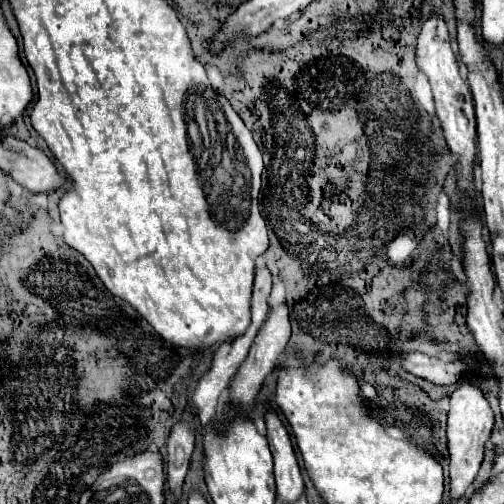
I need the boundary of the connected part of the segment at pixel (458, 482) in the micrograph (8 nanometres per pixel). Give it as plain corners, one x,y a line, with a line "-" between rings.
461,383
449,401
449,421
447,421
447,443
449,443
449,497
459,501
475,481
479,465
483,461
483,449
493,429
493,411
483,397
481,389
473,383

